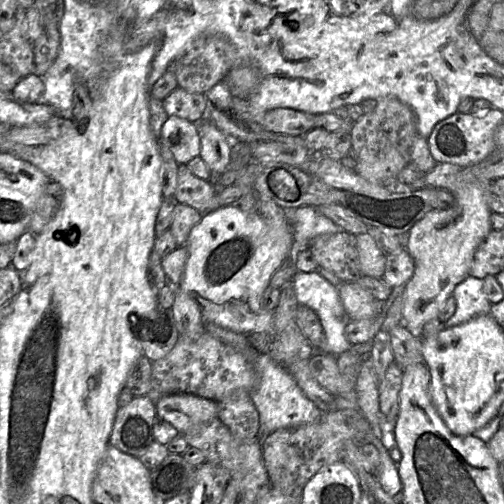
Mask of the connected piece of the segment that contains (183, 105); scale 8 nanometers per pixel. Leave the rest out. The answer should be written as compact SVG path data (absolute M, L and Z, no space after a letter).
M178 86L163 99L163 106L168 116L199 123L207 116L209 101L202 93L189 92Z

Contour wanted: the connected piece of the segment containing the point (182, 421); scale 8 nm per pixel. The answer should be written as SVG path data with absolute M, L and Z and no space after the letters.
M171 394L155 403L156 415L170 423L180 435L218 419L218 402L190 394Z

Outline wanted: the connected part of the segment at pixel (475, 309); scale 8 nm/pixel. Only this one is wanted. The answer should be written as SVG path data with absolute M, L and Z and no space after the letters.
M467 277L455 287L452 296L456 301L456 309L445 324L446 328L458 326L476 317L490 314L491 304L483 290L482 279Z

